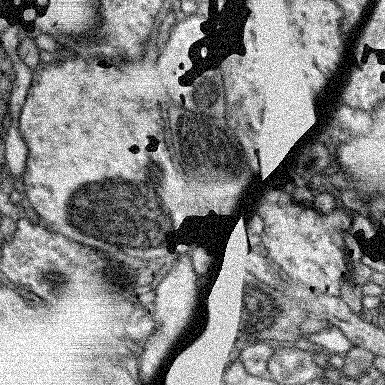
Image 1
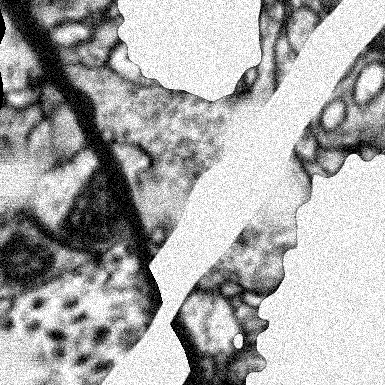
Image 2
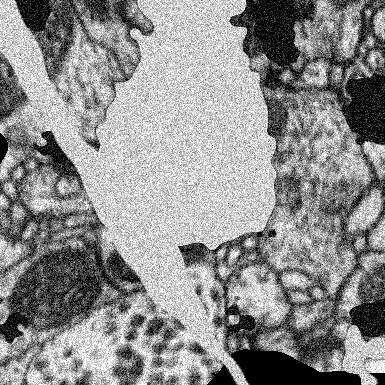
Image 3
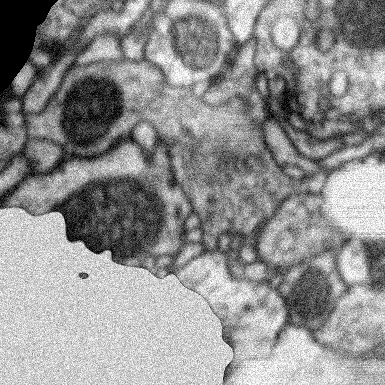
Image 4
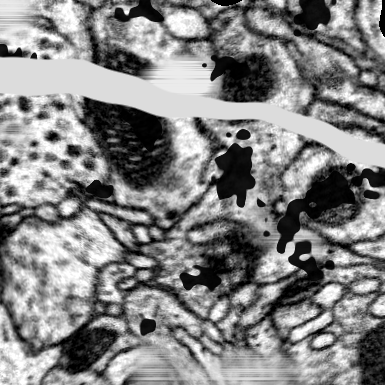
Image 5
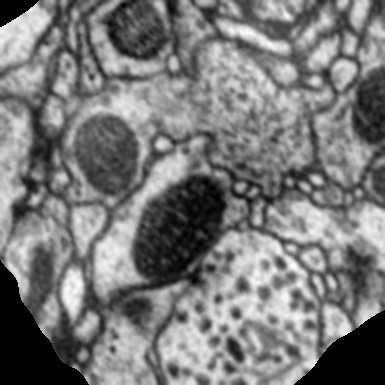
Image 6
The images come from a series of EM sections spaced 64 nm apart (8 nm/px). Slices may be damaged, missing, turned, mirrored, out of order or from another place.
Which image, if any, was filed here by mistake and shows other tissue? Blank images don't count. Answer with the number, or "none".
1

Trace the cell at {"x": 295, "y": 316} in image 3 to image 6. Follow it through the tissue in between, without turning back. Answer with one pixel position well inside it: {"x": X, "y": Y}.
{"x": 332, "y": 195}

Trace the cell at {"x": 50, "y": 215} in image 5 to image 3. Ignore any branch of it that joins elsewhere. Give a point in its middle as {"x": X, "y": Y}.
{"x": 278, "y": 343}

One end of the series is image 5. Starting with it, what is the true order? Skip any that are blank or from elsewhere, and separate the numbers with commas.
5, 4, 6, 2, 3

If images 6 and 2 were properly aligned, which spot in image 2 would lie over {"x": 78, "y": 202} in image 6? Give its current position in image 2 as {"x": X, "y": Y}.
{"x": 56, "y": 125}

